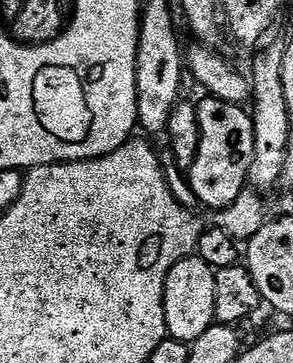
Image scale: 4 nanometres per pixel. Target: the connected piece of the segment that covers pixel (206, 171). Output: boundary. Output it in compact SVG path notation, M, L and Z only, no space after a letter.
M202 97L202 102L196 103L199 116L199 152L195 156L195 164L187 172L189 186L193 194L205 206L210 206L214 212L226 210L239 196L246 193L249 180L251 160L255 156L255 128L252 113L245 106L236 106L218 98Z

